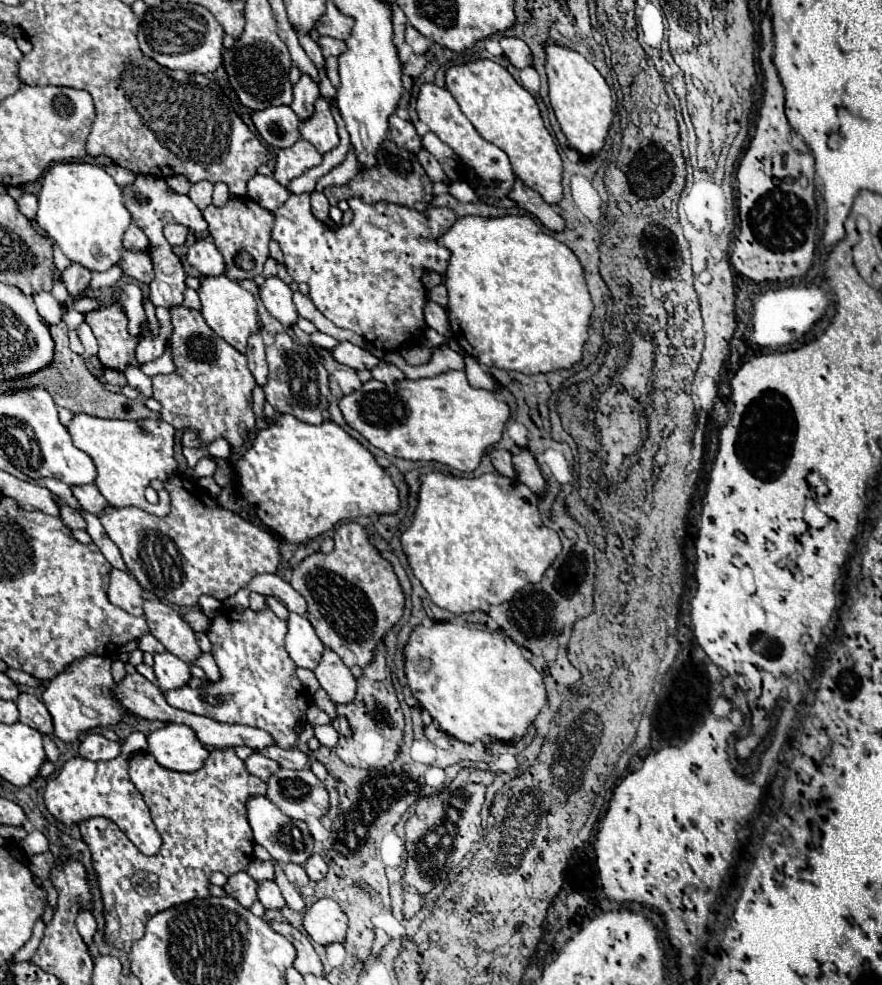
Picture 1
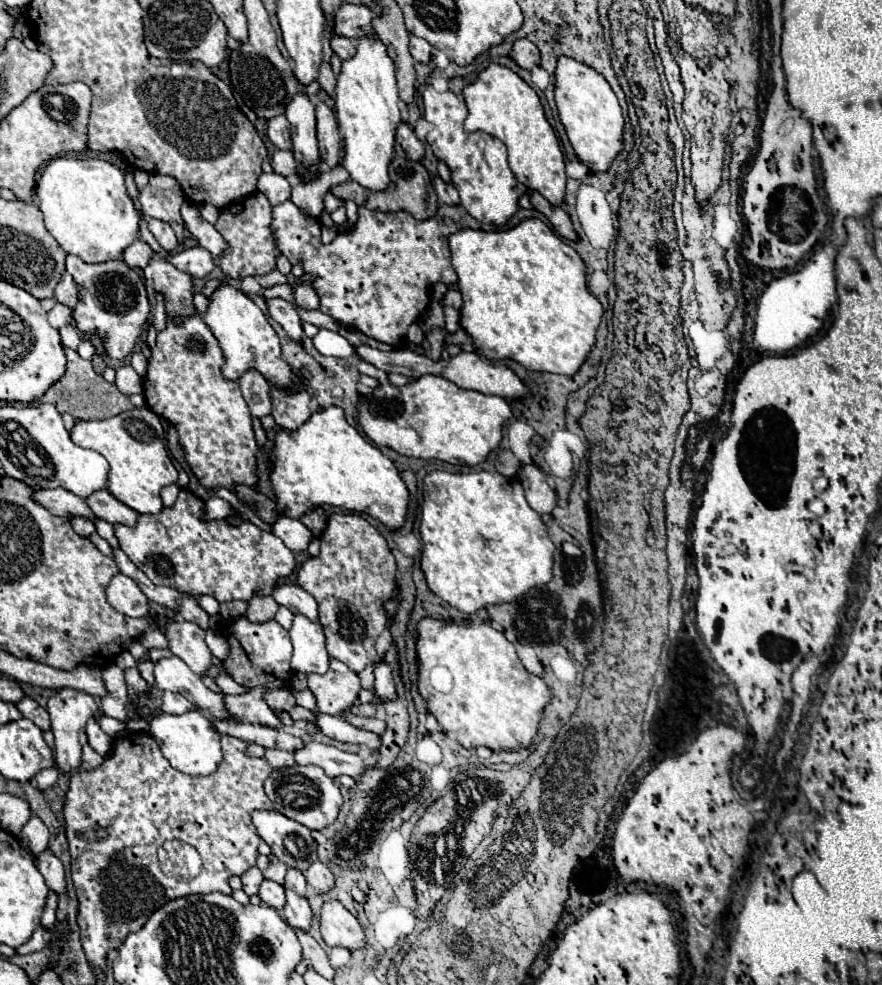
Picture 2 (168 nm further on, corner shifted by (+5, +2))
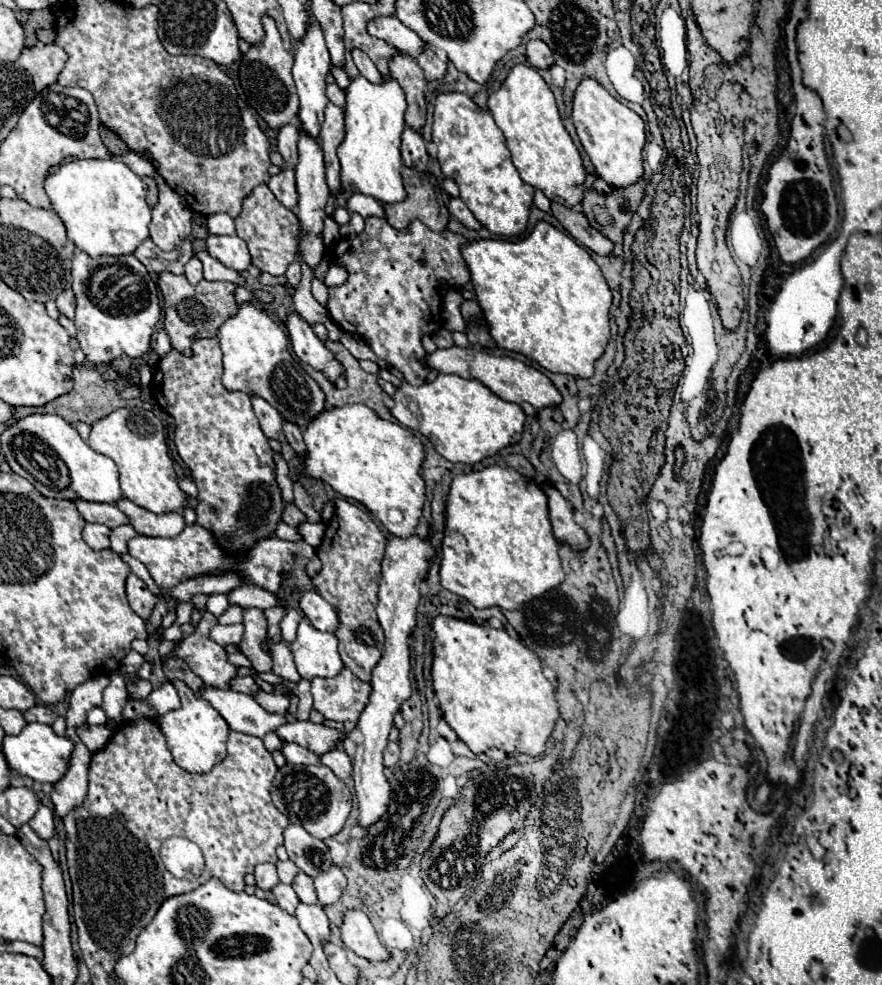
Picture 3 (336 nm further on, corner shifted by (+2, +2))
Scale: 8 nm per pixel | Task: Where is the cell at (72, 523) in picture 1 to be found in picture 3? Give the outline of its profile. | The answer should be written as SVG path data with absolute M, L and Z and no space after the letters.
M87 524L83 530L83 538L93 550L107 550L109 548L109 534L111 534L111 530L103 524Z

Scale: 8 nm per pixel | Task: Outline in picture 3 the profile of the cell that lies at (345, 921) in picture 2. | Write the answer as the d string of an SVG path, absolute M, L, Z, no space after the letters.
M349 910L341 926L341 938L345 948L371 962L389 960L387 948L381 944L369 916L363 910Z

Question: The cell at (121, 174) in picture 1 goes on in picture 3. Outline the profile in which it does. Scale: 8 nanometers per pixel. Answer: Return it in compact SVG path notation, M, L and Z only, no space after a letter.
M191 258L185 266L185 276L191 284L199 284L203 280L203 264L197 258Z

